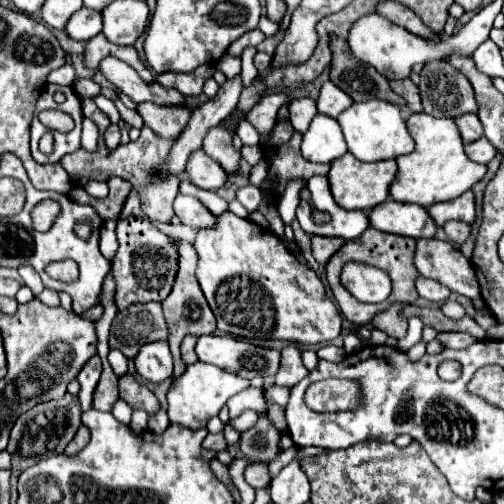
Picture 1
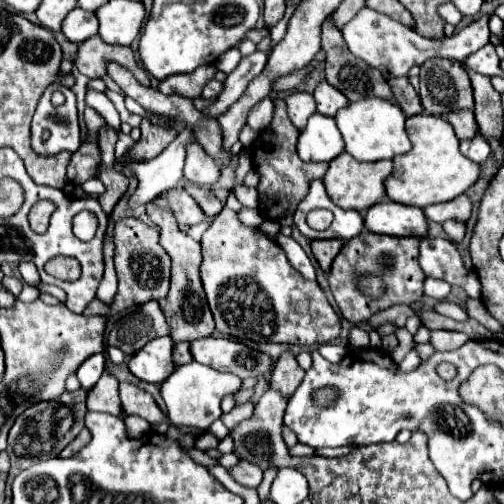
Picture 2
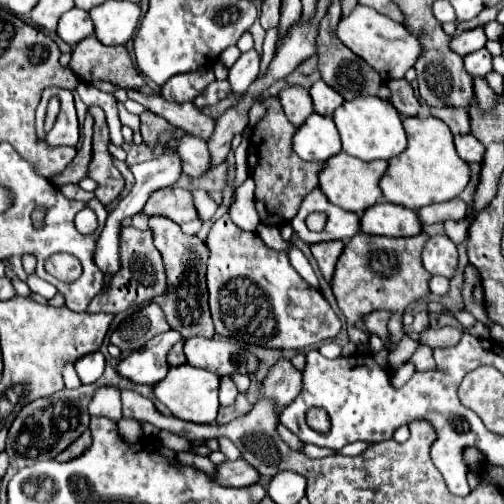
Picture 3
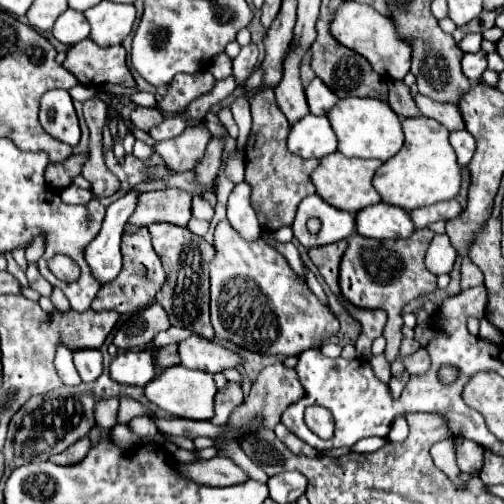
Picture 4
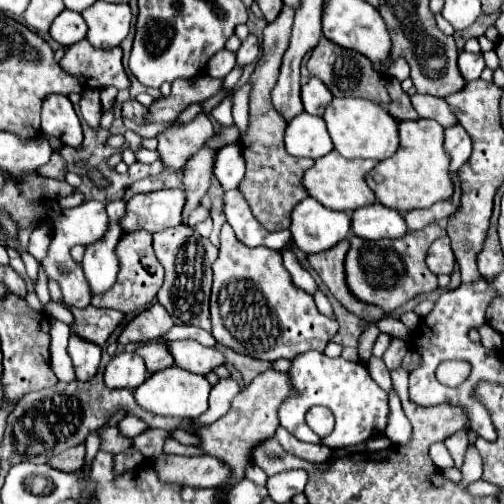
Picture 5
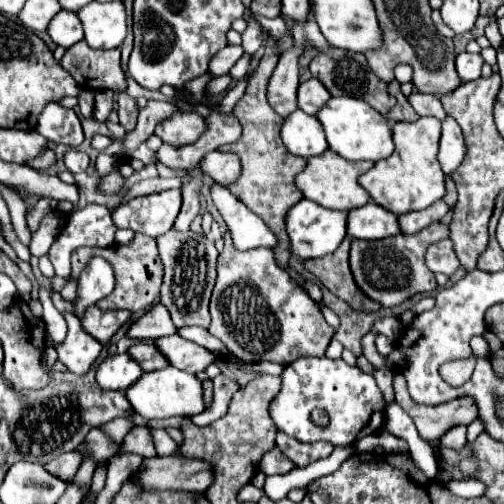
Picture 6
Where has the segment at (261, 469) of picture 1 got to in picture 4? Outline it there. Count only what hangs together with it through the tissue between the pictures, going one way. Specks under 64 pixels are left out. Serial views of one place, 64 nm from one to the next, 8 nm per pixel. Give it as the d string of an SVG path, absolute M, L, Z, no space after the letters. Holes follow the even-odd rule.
M216 456L212 460L202 460L194 464L176 464L176 468L184 472L184 476L192 476L192 480L196 480L198 484L208 486L234 486L248 480L248 474L224 456Z

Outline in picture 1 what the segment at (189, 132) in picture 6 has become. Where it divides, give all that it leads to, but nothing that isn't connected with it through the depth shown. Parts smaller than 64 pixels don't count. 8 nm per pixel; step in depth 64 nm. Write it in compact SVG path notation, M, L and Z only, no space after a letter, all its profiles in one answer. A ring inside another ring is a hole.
M204 150L192 152L186 164L186 174L192 178L192 184L212 192L222 188L228 180L228 174L222 170L222 166L216 160L212 160Z

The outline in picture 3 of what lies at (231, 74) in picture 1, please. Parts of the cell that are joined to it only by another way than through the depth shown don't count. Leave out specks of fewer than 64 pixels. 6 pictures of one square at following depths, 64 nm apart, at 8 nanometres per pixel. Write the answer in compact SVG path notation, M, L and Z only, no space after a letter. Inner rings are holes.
M230 46L230 48L226 48L226 50L220 54L220 62L222 62L226 68L232 68L232 64L238 60L238 56L240 56L238 46Z

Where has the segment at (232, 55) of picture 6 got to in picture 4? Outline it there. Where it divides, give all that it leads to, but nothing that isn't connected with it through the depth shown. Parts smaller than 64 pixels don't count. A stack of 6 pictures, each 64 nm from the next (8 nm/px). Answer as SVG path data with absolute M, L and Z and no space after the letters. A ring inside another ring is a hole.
M220 54L220 56L216 56L216 60L212 60L210 72L214 74L216 80L224 80L224 78L228 78L232 74L232 62L228 60L228 56Z

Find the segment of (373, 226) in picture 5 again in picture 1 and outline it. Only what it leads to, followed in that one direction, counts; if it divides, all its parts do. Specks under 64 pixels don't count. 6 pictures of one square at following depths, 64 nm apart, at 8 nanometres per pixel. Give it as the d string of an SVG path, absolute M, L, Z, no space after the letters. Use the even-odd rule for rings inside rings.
M386 200L370 212L370 224L376 230L410 236L410 238L434 238L438 226L420 204L402 204L396 200Z

